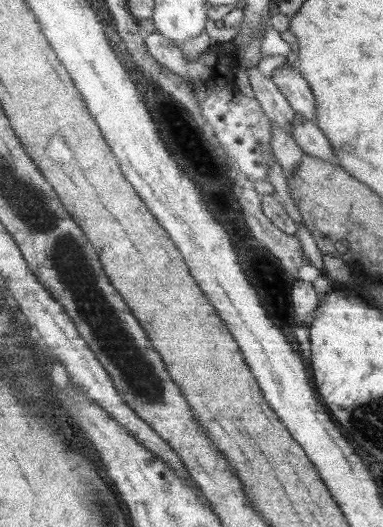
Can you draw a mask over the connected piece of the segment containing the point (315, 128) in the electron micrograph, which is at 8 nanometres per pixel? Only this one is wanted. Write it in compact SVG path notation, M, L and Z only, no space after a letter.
M297 115L292 122L292 135L308 155L315 155L326 161L338 162L336 154L321 127L312 120Z

